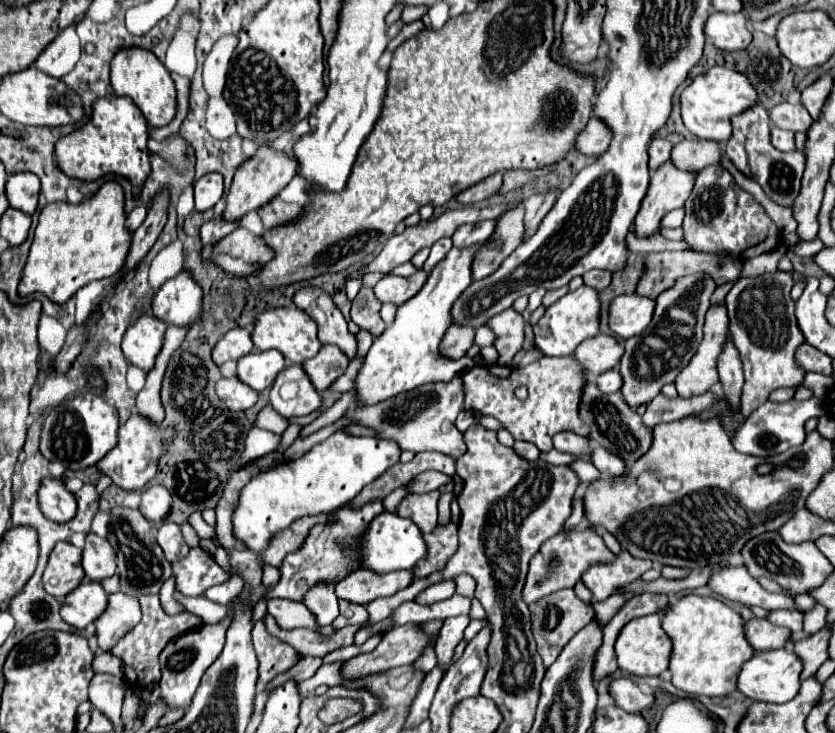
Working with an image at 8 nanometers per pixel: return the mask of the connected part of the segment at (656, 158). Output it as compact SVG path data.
M653 138L651 146L649 146L649 168L651 172L657 170L663 162L667 162L671 158L671 148L673 144L665 138Z

